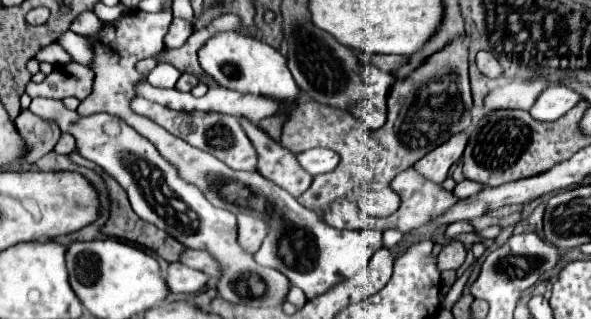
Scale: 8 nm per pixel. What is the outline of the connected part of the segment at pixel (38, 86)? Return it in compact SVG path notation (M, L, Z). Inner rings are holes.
M68 63L54 67L54 71L42 83L29 82L25 92L30 97L52 97L52 99L66 99L76 97L86 99L92 93L94 73L90 67L80 63Z

